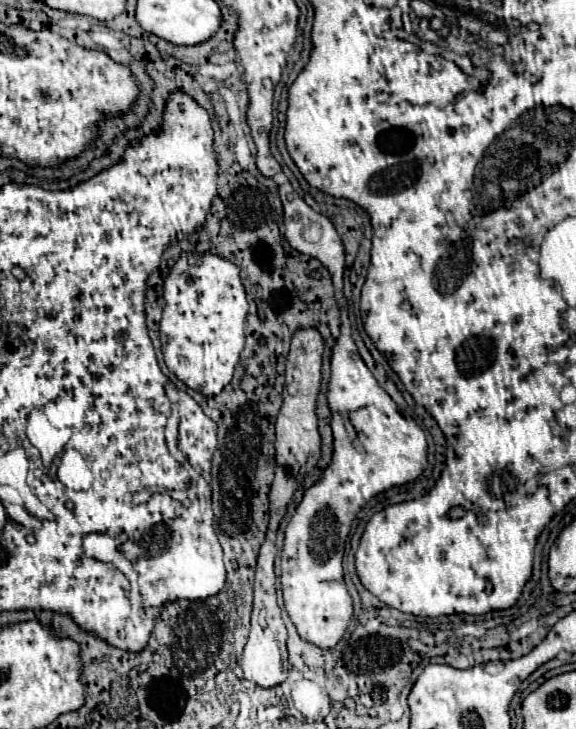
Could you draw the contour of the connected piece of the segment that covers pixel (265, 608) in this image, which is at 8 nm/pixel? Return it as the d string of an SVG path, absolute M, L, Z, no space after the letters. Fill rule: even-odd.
M274 538L266 544L262 544L258 554L258 566L256 566L256 580L254 580L254 610L252 610L252 630L250 638L244 646L242 654L242 668L244 678L256 682L260 688L272 688L284 682L286 670L284 662L288 662L286 652L286 628L280 618L280 608L276 604L276 574L274 574L274 556L276 546Z

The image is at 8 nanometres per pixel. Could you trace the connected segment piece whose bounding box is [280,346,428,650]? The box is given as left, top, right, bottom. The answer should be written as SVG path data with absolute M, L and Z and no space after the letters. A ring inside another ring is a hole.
M336 346L332 352L328 404L334 432L332 464L320 484L304 492L286 528L280 574L284 606L298 636L322 650L330 650L342 640L352 618L352 596L344 582L342 558L354 516L372 496L416 480L424 472L428 454L422 428L400 414L396 402L366 368L356 346Z

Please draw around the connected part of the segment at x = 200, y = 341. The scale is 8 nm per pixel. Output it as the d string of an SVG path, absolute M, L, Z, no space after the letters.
M186 252L166 278L162 296L166 306L160 320L160 340L166 366L188 388L204 396L220 394L232 380L244 348L248 302L236 264L216 254L198 256Z

